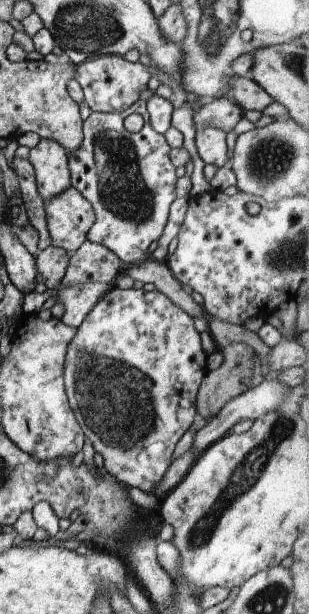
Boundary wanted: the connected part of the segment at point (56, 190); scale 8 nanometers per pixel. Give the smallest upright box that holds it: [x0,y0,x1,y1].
[28,138,71,201]

